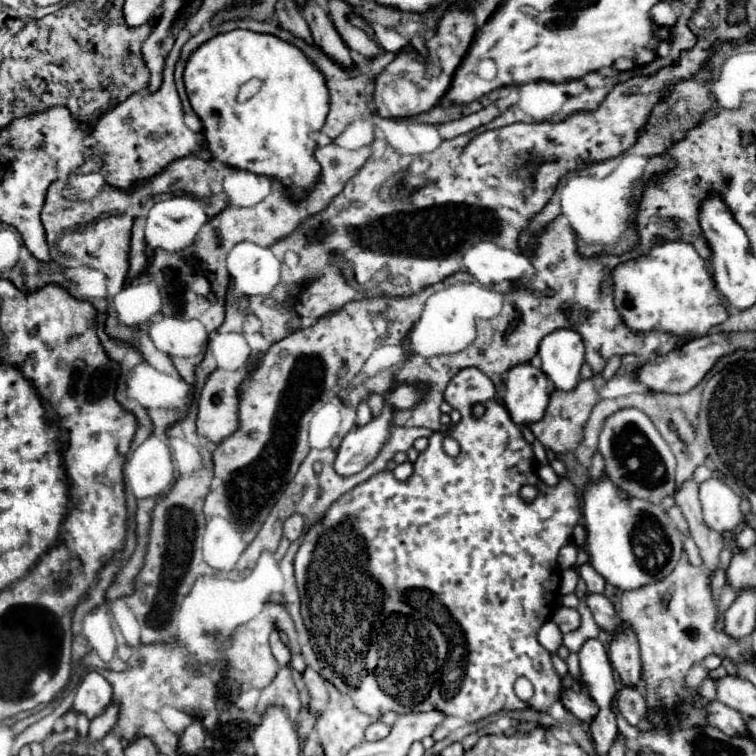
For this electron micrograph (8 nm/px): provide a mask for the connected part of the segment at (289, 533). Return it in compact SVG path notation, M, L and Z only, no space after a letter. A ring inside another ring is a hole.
M293 514L289 516L285 522L283 522L283 534L289 538L289 540L297 540L301 534L303 534L303 518L299 514Z

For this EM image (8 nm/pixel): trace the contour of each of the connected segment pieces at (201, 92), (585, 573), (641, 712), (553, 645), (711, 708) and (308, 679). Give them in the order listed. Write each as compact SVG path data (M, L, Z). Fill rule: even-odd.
M241 28L221 32L203 42L189 56L183 72L183 82L191 108L201 118L205 148L215 160L231 168L241 168L253 174L277 178L285 184L287 192L297 198L305 196L305 192L317 182L319 164L313 158L313 150L317 146L317 134L323 128L329 112L329 88L325 74L317 70L311 58L295 44L285 42L273 34L261 34ZM251 78L263 80L263 86L253 98L239 104L237 92Z
M589 562L581 564L581 566L577 568L577 572L579 572L579 576L581 576L581 580L585 582L585 586L587 586L589 592L603 592L605 580L603 580L603 576L601 576Z
M621 686L619 698L617 698L617 708L629 724L639 724L647 714L645 696L635 686Z
M553 620L545 622L539 630L539 644L549 650L549 652L557 652L557 648L561 646L561 630L557 628L557 624Z
M713 700L709 706L707 706L707 712L709 712L709 726L713 728L719 728L721 732L729 734L729 736L743 736L743 738L751 738L749 734L749 728L747 728L747 720L733 708Z
M305 668L303 672L303 680L305 680L305 686L311 694L311 698L317 698L317 700L327 700L327 688L325 688L325 680L321 678L319 672L315 672L313 668Z

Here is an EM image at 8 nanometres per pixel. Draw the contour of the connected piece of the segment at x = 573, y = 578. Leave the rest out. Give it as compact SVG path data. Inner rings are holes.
M569 568L561 574L561 594L569 594L569 592L575 592L577 588L577 582L579 582L579 576L575 572L575 568Z

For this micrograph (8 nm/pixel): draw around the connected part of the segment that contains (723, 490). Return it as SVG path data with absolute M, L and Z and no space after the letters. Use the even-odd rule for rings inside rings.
M709 478L699 484L699 500L707 526L717 532L731 532L743 518L741 498L719 478Z

